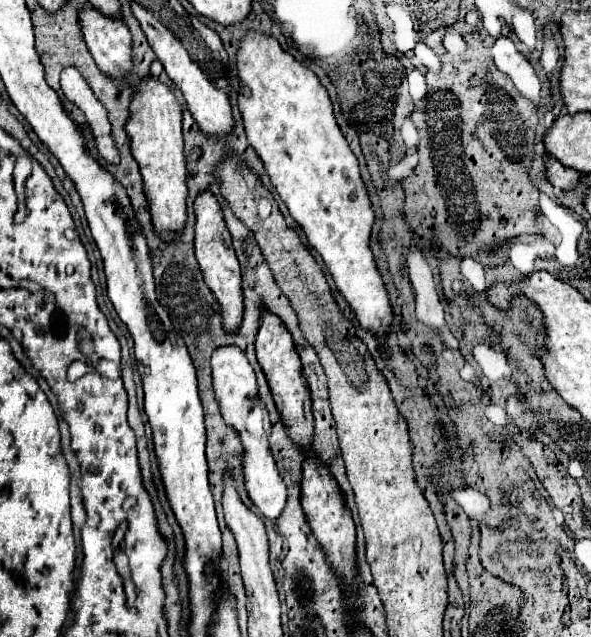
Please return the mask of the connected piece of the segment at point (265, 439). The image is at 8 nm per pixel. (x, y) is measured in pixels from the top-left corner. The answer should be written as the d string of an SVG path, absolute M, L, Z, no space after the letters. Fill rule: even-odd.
M219 347L211 357L213 367L213 391L227 427L235 429L243 443L243 479L245 491L255 507L269 519L277 519L287 501L285 483L277 471L275 459L269 451L269 433L271 423L265 405L257 397L257 379L255 373L239 347Z

